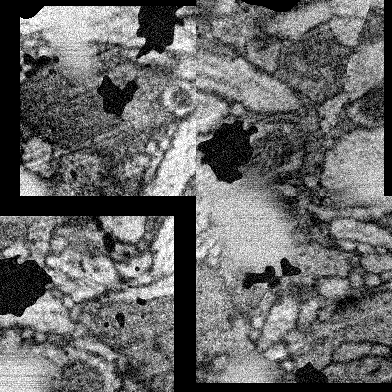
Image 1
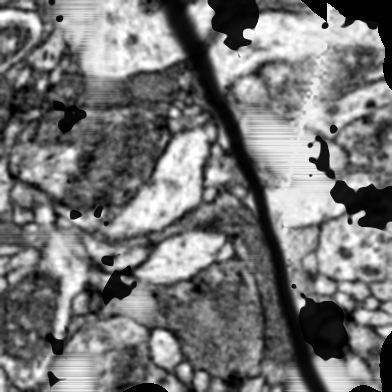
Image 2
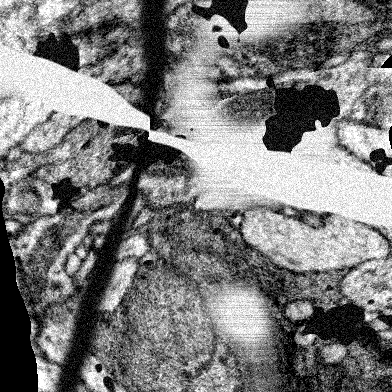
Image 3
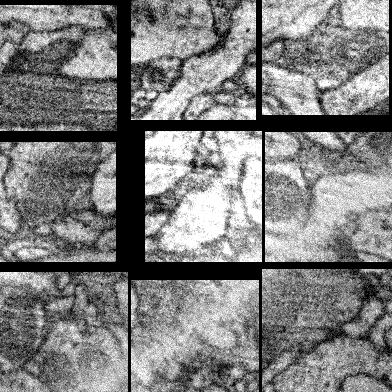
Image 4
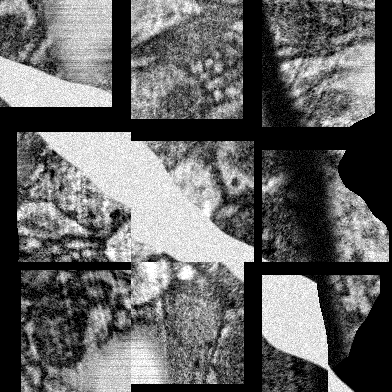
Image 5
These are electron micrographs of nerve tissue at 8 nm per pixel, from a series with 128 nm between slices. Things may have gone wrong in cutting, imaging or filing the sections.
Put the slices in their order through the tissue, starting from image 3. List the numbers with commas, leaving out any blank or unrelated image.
3, 5, 2, 4, 1

